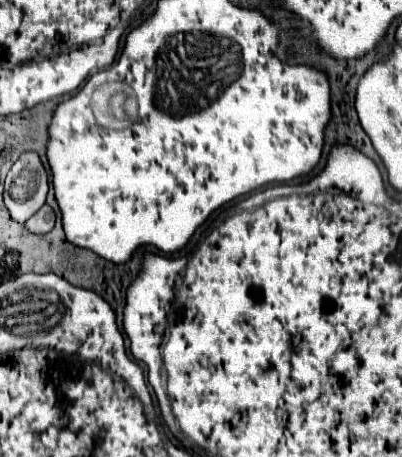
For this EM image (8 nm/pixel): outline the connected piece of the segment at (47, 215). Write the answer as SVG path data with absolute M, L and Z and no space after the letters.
M44 204L32 218L26 220L26 228L36 234L50 232L54 228L54 224L56 224L56 214L48 204Z

